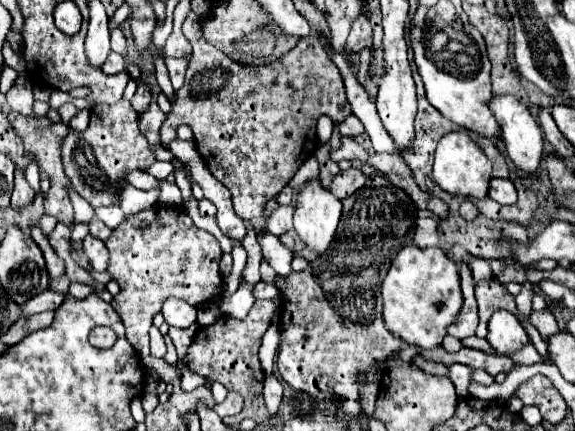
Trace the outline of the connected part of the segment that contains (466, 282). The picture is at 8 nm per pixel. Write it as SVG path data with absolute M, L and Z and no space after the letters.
M466 261L460 263L460 279L462 279L462 293L464 293L464 305L460 309L458 321L448 327L448 335L456 339L466 339L474 335L478 327L478 309L474 299L474 281L472 281L472 269Z

